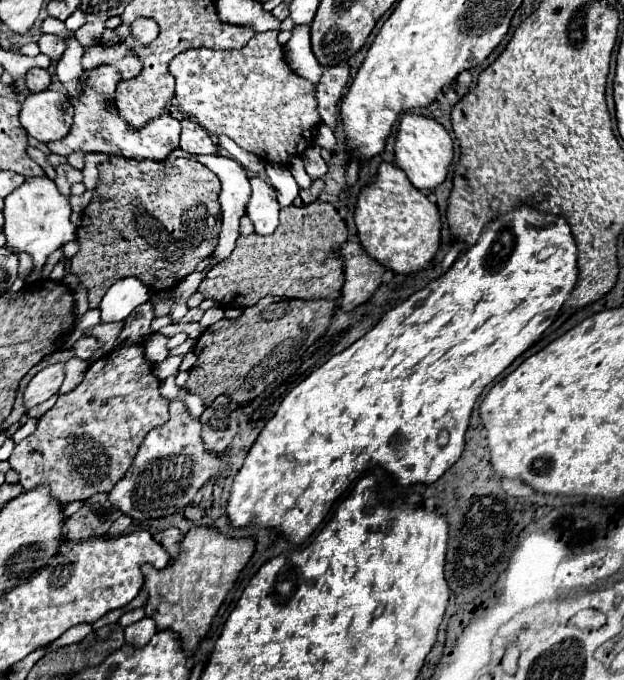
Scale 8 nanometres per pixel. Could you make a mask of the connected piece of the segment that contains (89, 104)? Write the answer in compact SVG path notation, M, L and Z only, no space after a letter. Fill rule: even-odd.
M99 65L91 71L85 71L81 77L81 95L71 99L75 107L75 123L69 133L69 137L47 143L51 153L69 157L71 153L107 153L107 155L117 155L123 159L153 159L153 161L165 161L171 151L179 149L179 133L181 133L181 123L173 119L169 113L161 113L159 117L147 121L145 127L137 129L131 127L125 119L119 117L117 105L115 105L115 87L121 81L121 75L117 73L115 67L109 65ZM109 105L109 109L107 109Z

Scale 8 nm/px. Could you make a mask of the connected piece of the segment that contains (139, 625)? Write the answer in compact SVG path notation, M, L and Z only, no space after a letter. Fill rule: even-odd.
M145 617L125 629L125 643L133 647L143 647L149 643L149 639L157 633L155 621L151 617Z

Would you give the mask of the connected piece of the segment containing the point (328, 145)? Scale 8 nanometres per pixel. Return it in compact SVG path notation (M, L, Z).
M319 123L315 143L317 143L319 147L323 147L323 149L329 149L329 151L335 151L335 147L337 147L337 145L335 145L335 135L333 135L333 131L331 131L325 123Z

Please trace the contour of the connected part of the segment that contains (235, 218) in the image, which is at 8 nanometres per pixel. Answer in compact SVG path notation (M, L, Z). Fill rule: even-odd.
M199 155L199 157L195 157L195 159L197 159L201 165L205 165L207 169L211 169L211 171L219 177L219 181L221 181L221 185L223 185L221 195L219 195L219 203L221 203L221 209L223 209L223 225L221 225L219 245L215 247L215 251L213 251L213 255L211 255L211 261L209 261L209 265L215 265L215 263L219 263L219 261L225 261L225 259L231 255L231 251L235 249L235 241L237 241L237 237L239 237L239 219L245 215L245 207L247 207L247 201L249 201L249 197L251 197L251 185L249 185L247 169L245 169L243 165L239 165L239 163L237 163L235 159L231 159L231 157Z

